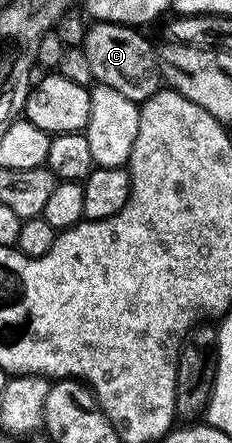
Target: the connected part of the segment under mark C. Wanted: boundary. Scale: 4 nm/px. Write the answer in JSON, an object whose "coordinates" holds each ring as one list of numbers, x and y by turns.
{"coordinates":[[97,21,91,26,83,49,90,59,97,86,118,91,118,95,126,95,126,99,137,103,149,101,155,93,161,92,165,79,160,70,160,55,146,34,139,28,118,23]]}

